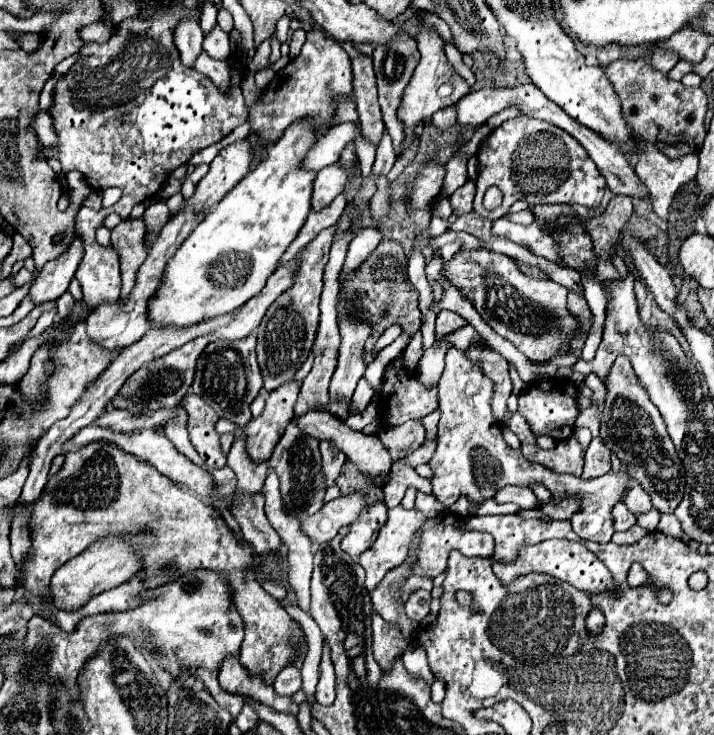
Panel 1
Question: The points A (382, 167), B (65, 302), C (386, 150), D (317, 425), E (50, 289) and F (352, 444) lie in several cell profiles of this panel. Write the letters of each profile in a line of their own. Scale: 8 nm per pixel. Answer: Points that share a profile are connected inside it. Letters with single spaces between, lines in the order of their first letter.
A C
B
D F
E

